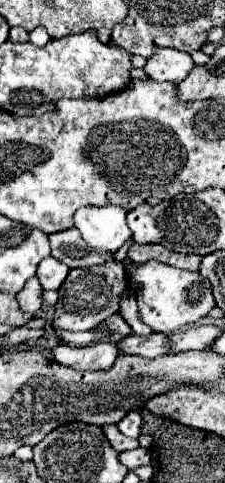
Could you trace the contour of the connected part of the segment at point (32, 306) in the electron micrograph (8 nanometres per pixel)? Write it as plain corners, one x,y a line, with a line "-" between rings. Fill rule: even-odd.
34,276
30,282
26,282
26,286
16,294
22,312
28,312
32,316
38,314
38,310
42,308
42,286
40,280

